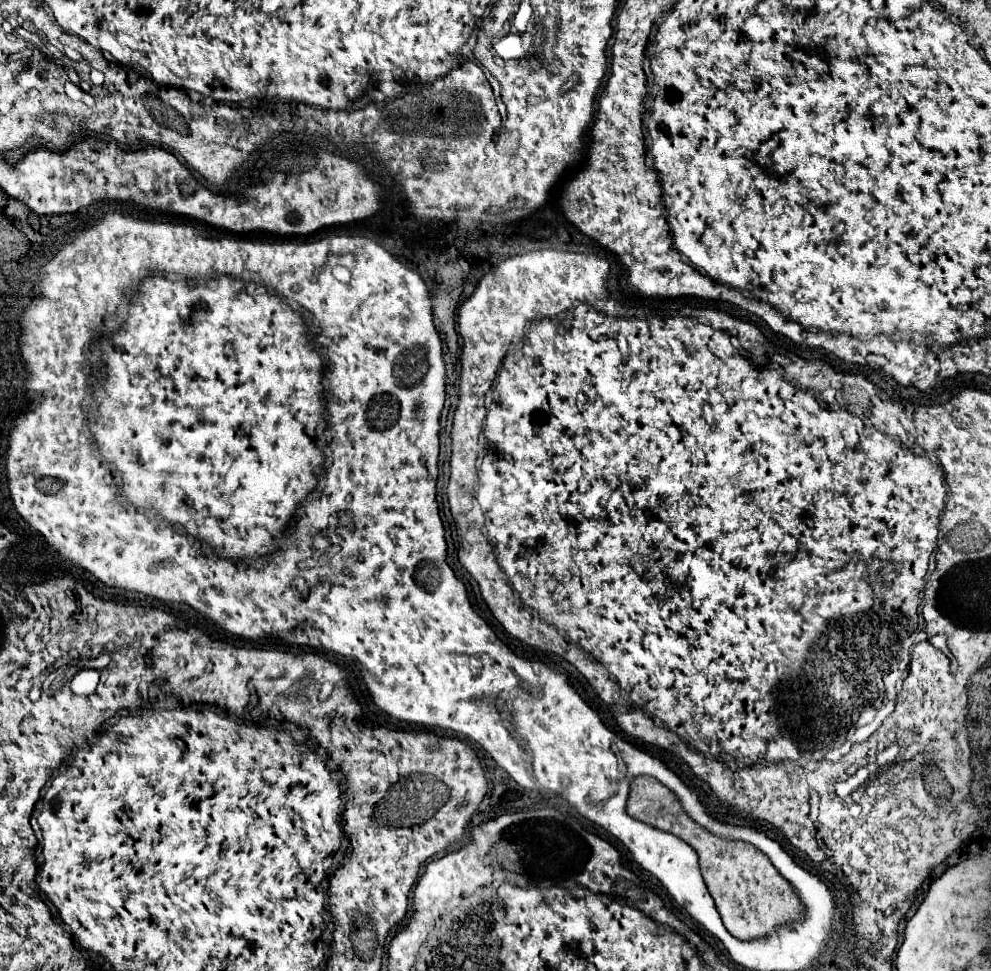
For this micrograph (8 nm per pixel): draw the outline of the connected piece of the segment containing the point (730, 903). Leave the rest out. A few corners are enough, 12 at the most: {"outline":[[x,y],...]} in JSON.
{"outline":[[652,777],[630,817],[686,841],[730,935],[762,939],[804,919],[768,857],[696,825]]}

